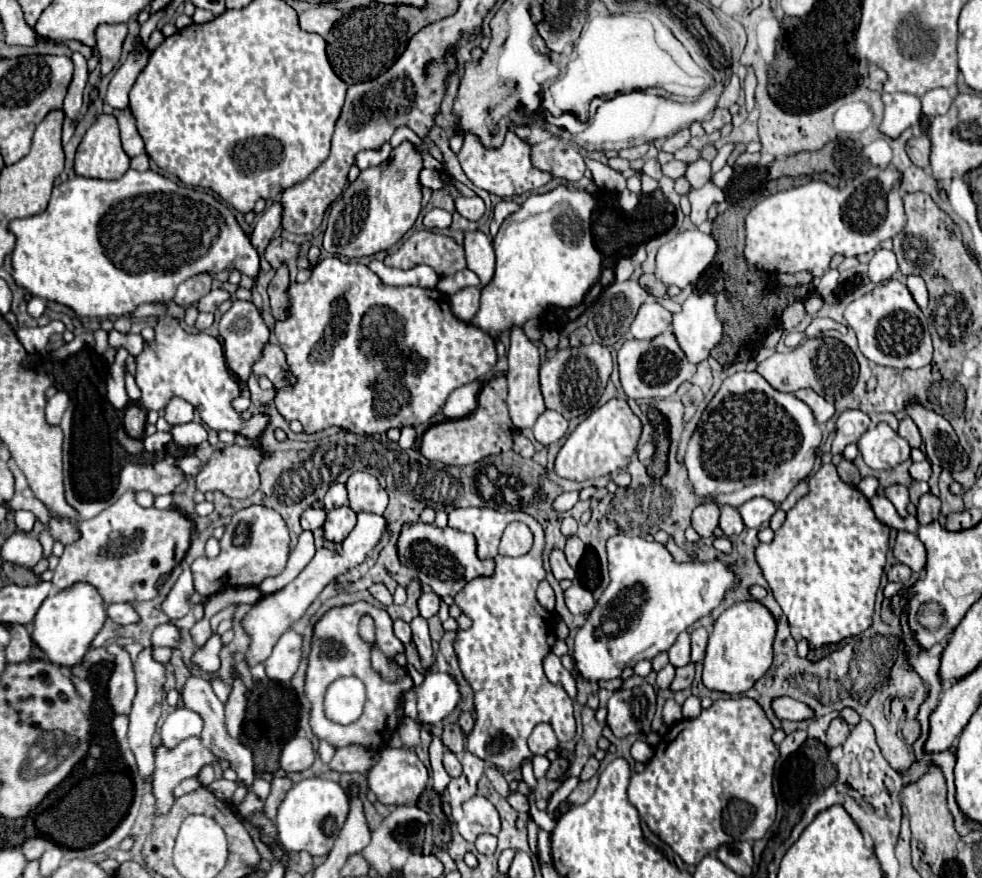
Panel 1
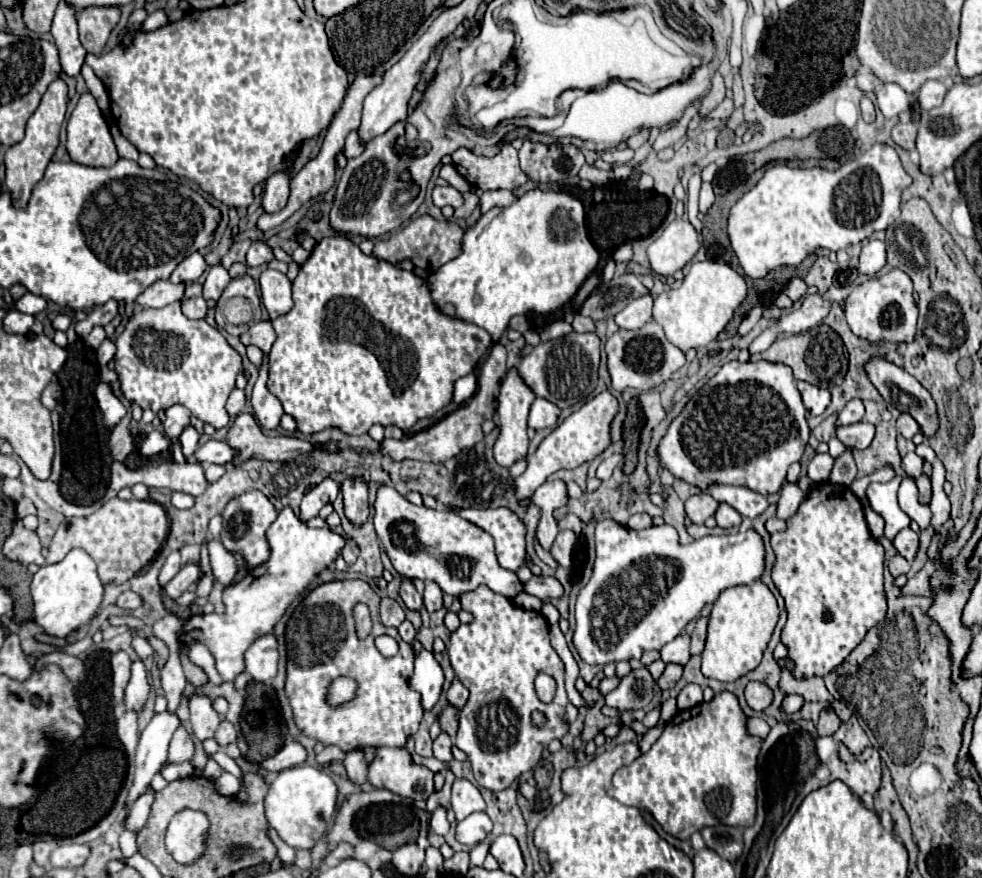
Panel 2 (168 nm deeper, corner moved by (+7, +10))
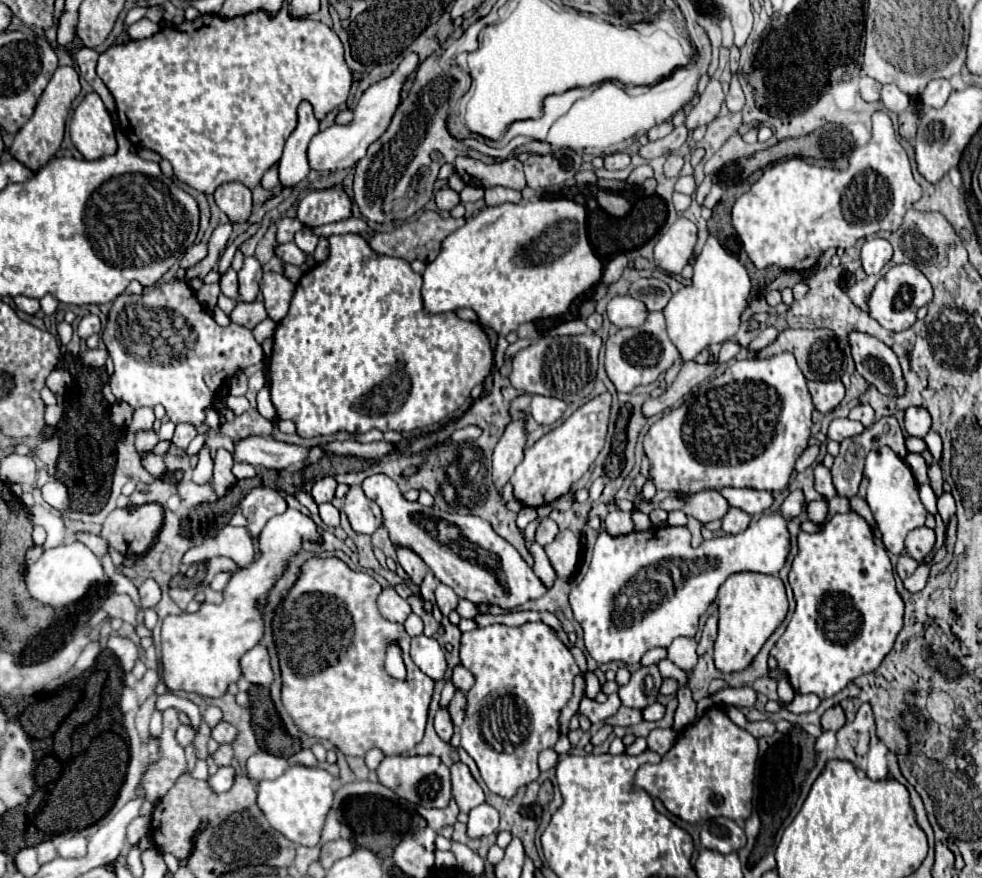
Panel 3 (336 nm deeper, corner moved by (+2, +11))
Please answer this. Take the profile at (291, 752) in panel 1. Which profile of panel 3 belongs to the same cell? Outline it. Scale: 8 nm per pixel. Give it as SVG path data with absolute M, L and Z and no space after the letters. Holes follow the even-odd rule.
M259 753L259 755L249 757L247 775L255 781L277 779L279 775L285 773L287 767L289 767L289 761L285 757L277 757L277 755L271 755L271 753Z

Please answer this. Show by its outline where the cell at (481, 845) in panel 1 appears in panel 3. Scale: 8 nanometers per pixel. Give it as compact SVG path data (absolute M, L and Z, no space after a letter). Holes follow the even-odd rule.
M483 803L483 805L477 805L475 809L471 809L469 813L469 821L467 821L467 835L471 839L481 839L481 837L487 837L491 833L495 833L499 827L499 813Z

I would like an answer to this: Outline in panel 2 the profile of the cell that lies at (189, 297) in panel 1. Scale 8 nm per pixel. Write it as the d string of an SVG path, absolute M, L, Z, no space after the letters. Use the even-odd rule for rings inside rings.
M200 252L190 254L188 258L184 258L184 260L176 266L176 270L172 272L170 280L172 280L172 282L186 282L186 284L196 282L196 280L202 276L202 272L206 270L206 266L208 266L208 264L204 262L204 256L202 256Z

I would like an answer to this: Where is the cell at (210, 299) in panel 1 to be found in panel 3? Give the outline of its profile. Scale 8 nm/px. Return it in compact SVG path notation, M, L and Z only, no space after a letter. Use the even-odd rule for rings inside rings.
M229 269L227 273L221 275L219 279L219 287L221 287L221 293L229 299L235 299L237 297L237 273L233 269Z

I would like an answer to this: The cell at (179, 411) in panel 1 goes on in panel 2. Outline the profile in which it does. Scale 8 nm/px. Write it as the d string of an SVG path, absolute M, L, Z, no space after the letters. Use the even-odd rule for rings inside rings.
M172 406L166 410L166 420L164 420L164 432L168 438L178 440L182 430L190 426L190 410L184 406Z

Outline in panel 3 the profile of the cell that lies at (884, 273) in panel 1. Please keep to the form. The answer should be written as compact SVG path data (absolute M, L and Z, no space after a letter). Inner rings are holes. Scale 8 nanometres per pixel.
M881 237L867 239L861 249L861 261L863 261L865 273L867 275L879 273L891 261L891 255L893 255L893 249L887 239L881 239Z

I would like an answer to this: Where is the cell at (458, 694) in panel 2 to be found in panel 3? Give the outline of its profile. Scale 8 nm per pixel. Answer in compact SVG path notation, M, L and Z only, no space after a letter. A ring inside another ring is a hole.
M457 665L455 669L453 669L453 685L459 689L459 691L463 691L463 693L467 693L471 687L473 687L473 675L463 667L463 665Z

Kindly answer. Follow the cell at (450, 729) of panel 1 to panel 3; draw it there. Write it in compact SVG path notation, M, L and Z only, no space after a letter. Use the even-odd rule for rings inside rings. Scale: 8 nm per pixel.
M455 691L451 703L449 703L449 713L451 713L451 721L455 727L461 727L463 723L463 715L465 715L465 695L461 691Z

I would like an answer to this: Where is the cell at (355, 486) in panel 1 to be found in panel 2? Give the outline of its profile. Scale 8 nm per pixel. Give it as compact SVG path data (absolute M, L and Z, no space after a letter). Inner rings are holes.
M348 478L342 484L342 494L344 494L344 516L354 526L362 526L370 514L366 482L360 478Z

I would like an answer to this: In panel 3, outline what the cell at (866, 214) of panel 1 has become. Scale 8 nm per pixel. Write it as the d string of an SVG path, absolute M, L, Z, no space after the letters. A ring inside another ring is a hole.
M883 111L873 113L873 135L863 147L857 147L849 157L845 171L815 167L799 157L777 161L765 167L761 179L741 195L733 205L733 227L741 239L742 246L757 269L777 265L781 269L809 269L825 253L825 249L847 249L859 239L877 231L899 229L907 209L921 197L921 185L913 179L909 157L893 131L891 119Z

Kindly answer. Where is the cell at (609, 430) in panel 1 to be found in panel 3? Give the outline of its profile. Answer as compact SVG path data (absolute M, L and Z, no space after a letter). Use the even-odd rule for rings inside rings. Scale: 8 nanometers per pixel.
M601 393L595 399L587 401L583 407L579 407L565 423L543 435L531 449L527 449L525 459L511 477L515 497L527 507L539 507L567 493L573 487L573 483L591 467L599 451L603 449L609 413L611 393Z

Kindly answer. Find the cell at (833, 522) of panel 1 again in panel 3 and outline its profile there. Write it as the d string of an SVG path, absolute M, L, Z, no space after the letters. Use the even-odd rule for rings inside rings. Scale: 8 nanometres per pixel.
M855 511L835 513L817 533L801 531L797 535L797 547L799 553L789 571L789 585L797 607L785 633L777 641L775 649L771 649L771 655L777 659L779 667L787 671L797 693L815 693L819 699L827 699L839 693L853 679L877 669L883 657L891 651L903 625L903 599L895 589L895 577L887 551L875 545L869 523ZM849 599L853 609L859 613L859 621L849 621Z

